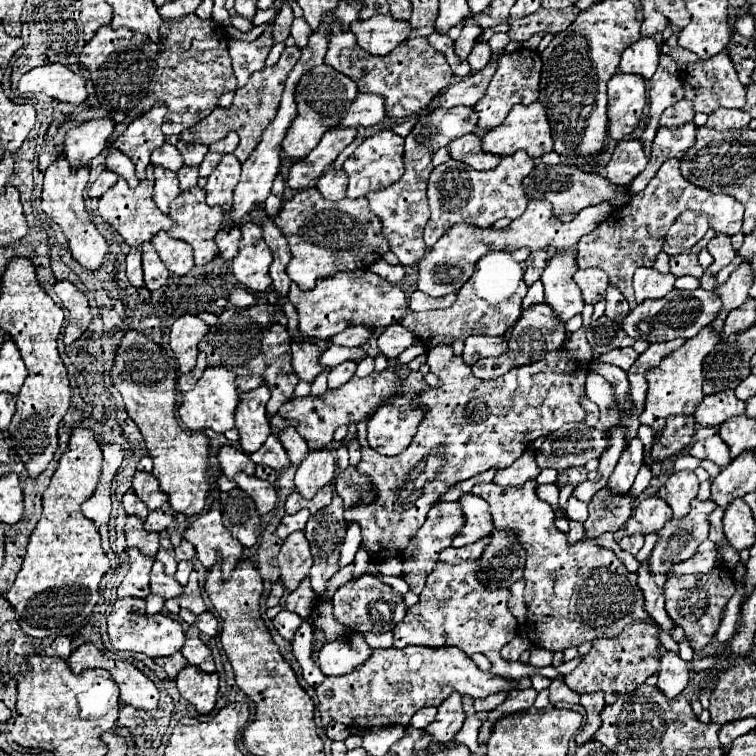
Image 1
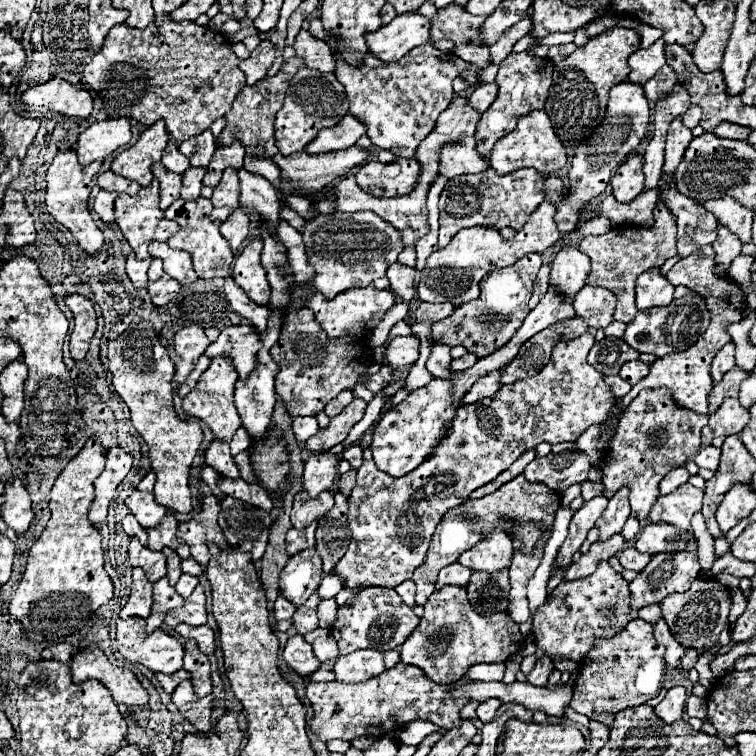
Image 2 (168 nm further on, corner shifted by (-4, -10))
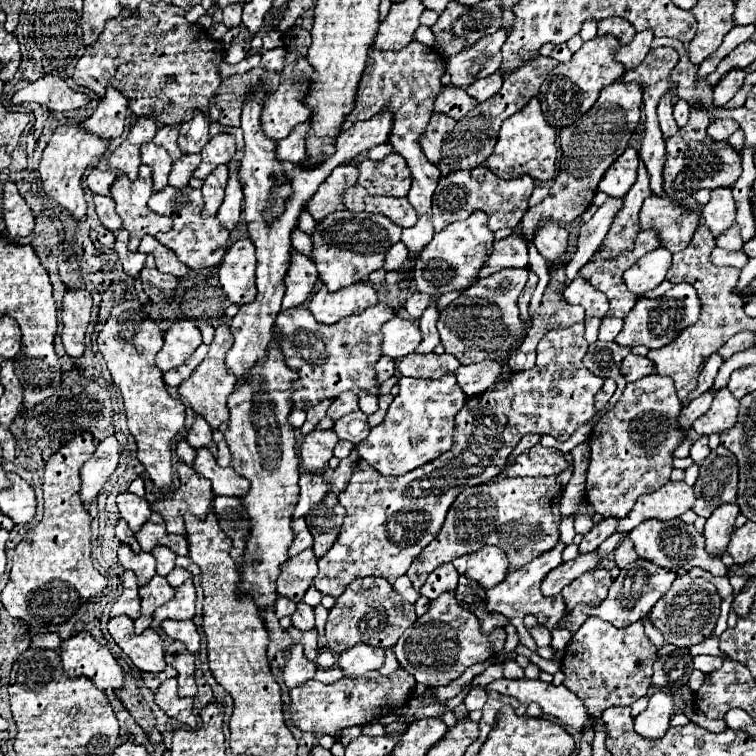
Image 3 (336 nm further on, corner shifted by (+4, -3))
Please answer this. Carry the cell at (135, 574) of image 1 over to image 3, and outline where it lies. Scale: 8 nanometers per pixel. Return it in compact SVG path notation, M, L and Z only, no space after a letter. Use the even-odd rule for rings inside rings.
M125 570L121 575L121 582L123 585L122 595L112 605L110 617L116 617L116 615L122 615L124 613L130 619L136 619L140 615L140 601L138 601L138 583L136 583L134 572Z

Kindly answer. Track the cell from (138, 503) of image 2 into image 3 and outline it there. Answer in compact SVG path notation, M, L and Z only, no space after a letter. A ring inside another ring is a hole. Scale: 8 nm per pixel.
M130 491L116 497L116 505L120 511L120 517L128 523L128 527L136 533L152 515L152 509L144 497L138 497Z

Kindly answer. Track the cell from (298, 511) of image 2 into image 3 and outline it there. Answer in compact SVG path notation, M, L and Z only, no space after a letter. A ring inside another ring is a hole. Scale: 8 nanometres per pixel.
M302 473L300 475L300 501L294 509L294 519L304 517L310 507L328 493L328 483L322 473Z

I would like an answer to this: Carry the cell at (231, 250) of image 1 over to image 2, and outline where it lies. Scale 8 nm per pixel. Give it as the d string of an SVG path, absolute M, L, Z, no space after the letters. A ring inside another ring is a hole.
M238 208L238 212L228 216L228 220L224 220L220 226L220 232L228 240L234 254L240 250L240 246L244 244L244 240L248 236L248 224L250 224L248 214L242 208Z

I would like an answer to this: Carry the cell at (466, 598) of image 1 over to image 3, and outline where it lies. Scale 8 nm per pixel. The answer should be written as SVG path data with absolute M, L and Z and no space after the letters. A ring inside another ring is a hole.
M442 593L438 601L432 601L426 615L418 617L414 625L402 633L394 645L394 653L400 661L400 667L414 675L418 683L424 683L428 687L442 687L458 679L466 667L498 655L504 649L504 641L504 629L494 629L490 635L482 635L480 621L458 605L454 593Z

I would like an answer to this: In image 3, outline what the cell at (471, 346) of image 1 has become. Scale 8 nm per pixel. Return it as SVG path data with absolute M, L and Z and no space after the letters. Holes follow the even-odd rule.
M428 353L428 355L406 355L398 361L398 371L404 377L422 377L422 379L440 379L442 375L454 373L458 369L458 361L452 359L450 355L436 355L436 353Z

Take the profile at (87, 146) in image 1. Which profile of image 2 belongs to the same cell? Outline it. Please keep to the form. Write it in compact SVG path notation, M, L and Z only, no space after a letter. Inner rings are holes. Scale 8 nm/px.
M108 118L104 122L96 122L78 136L78 162L82 166L92 164L94 160L102 162L112 154L112 150L126 146L130 138L130 122L126 118Z

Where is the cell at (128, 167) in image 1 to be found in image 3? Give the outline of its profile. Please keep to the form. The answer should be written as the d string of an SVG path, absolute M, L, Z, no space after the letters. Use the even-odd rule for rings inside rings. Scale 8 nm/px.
M92 169L86 183L88 183L88 189L92 193L98 193L98 195L110 195L110 185L116 181L116 177L120 175L120 171L100 171L100 169Z

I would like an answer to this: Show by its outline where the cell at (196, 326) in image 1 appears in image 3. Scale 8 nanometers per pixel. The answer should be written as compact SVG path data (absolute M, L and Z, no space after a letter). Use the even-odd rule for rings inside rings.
M174 321L174 325L164 333L164 347L156 355L156 365L162 371L170 371L190 359L200 343L200 329L192 321Z

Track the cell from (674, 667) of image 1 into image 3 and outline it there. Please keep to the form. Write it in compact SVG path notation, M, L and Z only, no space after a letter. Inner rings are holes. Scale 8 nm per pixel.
M664 689L656 691L650 697L648 709L644 713L640 713L634 719L634 731L646 739L658 739L664 737L666 729L670 727L670 717L674 711L674 701L672 695Z

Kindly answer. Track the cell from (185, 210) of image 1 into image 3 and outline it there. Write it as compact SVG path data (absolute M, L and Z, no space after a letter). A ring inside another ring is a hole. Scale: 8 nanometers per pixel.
M190 185L184 189L174 189L174 187L164 187L162 191L154 193L148 201L148 207L154 209L160 215L168 215L172 217L174 225L168 233L160 233L156 235L156 239L168 247L170 251L176 253L176 257L186 263L190 269L198 271L198 269L206 269L206 267L214 267L222 261L226 249L228 249L228 231L220 225L218 219L202 219L200 211L202 211L204 199L202 199L202 191L200 189L192 189Z

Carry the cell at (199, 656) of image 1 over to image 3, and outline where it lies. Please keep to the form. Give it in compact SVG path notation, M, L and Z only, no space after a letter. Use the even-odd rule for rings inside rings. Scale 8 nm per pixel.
M172 641L166 647L164 659L168 665L172 665L178 671L178 695L180 697L194 697L196 695L196 683L194 683L194 655L180 643Z

